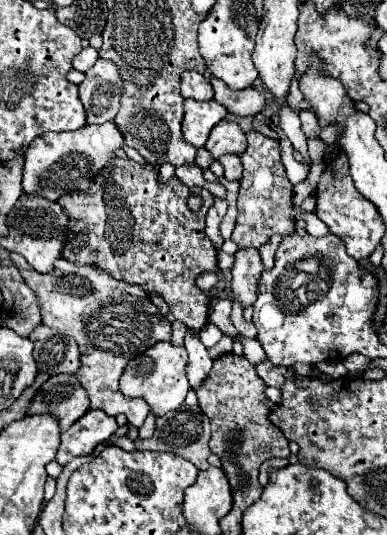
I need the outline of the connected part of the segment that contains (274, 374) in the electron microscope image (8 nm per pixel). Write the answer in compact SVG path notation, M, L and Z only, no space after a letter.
M270 360L256 366L256 370L267 386L279 389L287 379L294 380L296 374L293 368L274 366Z

